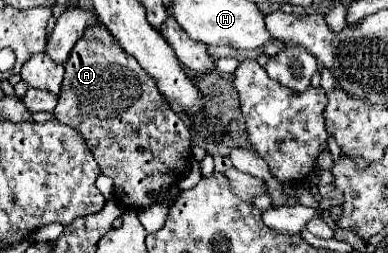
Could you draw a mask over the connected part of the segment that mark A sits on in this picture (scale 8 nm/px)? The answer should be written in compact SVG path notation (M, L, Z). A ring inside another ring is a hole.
M93 25L85 29L83 37L71 51L69 61L65 63L65 79L55 107L55 119L71 129L83 133L87 147L93 151L95 161L101 167L101 173L113 179L115 197L127 209L143 209L153 203L153 195L169 185L179 183L191 161L191 133L183 119L173 113L165 97L161 97L157 83L141 69L137 59L127 55L119 41L105 29L105 25Z

